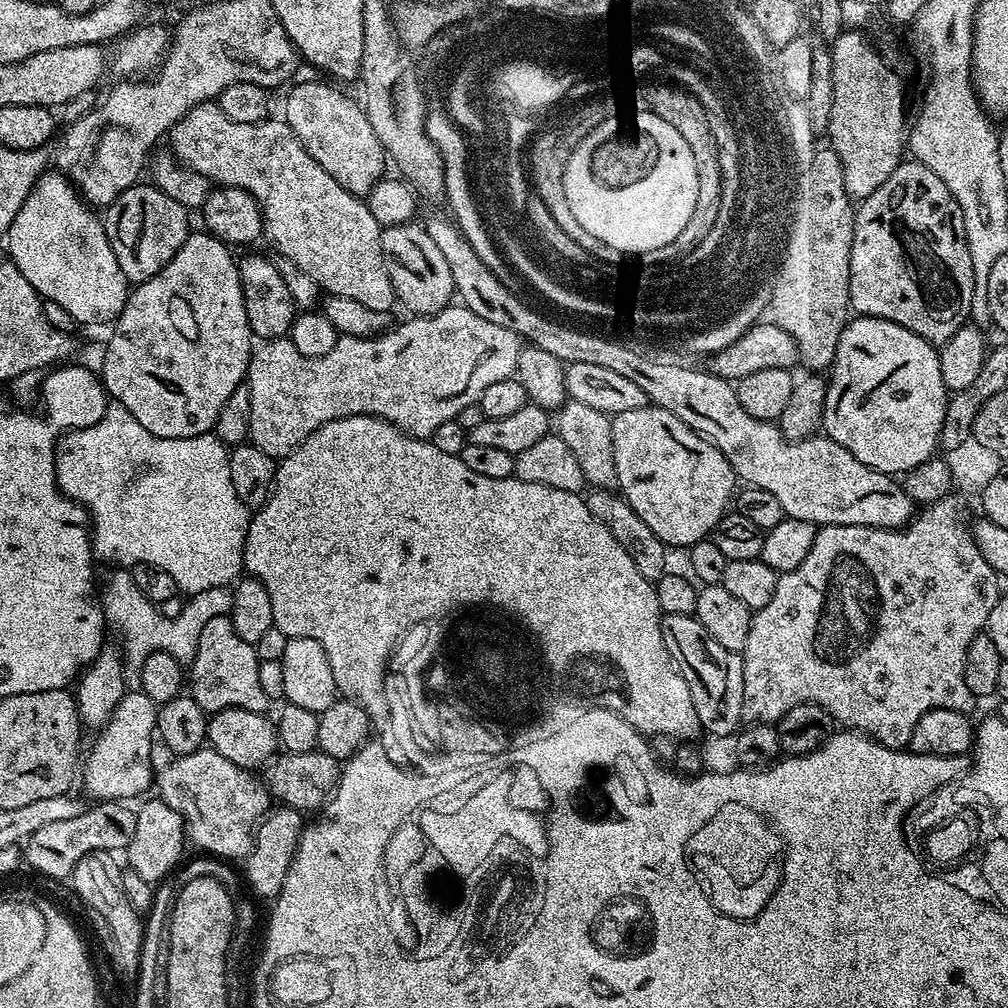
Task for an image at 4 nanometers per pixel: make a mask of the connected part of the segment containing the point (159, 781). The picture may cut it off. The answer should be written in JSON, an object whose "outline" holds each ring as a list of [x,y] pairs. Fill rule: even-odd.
{"outline":[[[211,746],[170,760],[154,778],[157,797],[185,822],[189,841],[203,853],[222,860],[245,859],[253,847],[254,831],[269,813],[272,796],[267,785],[249,769],[236,766]]]}

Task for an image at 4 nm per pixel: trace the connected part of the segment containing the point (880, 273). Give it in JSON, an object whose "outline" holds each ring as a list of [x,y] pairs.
{"outline":[[[915,158],[909,159],[909,161],[909,164],[908,161],[901,162],[894,170],[894,174],[890,174],[890,178],[886,178],[886,182],[882,182],[882,186],[878,186],[878,190],[874,190],[874,194],[870,194],[870,198],[859,201],[858,207],[855,209],[854,238],[850,246],[848,302],[853,313],[862,316],[877,316],[883,320],[889,320],[914,334],[918,334],[928,344],[939,346],[945,344],[950,338],[954,338],[954,334],[958,332],[963,324],[969,323],[972,315],[970,294],[974,294],[974,266],[970,266],[966,226],[962,218],[962,210],[958,206],[954,194],[950,194],[946,182],[942,182],[942,178],[938,178],[938,174],[934,174],[934,170],[930,170]]]}

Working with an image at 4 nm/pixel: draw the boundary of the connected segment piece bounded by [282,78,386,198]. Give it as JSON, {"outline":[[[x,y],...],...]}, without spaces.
{"outline":[[[323,79],[291,85],[284,100],[282,119],[300,139],[302,146],[352,196],[367,197],[369,190],[385,175],[386,153],[370,126],[368,115],[344,92],[324,84]]]}

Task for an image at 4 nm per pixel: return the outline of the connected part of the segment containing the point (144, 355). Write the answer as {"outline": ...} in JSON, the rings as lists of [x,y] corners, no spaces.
{"outline":[[[207,230],[193,231],[186,238],[186,242],[174,254],[174,258],[154,278],[146,282],[135,285],[128,293],[128,301],[125,302],[124,309],[114,321],[112,337],[106,340],[104,350],[104,367],[102,369],[102,379],[104,381],[104,391],[115,403],[126,406],[150,434],[161,436],[162,438],[190,438],[200,436],[204,432],[212,432],[216,427],[216,419],[226,406],[226,398],[234,394],[237,386],[245,383],[248,374],[248,363],[252,361],[254,351],[254,337],[252,327],[246,318],[246,306],[244,305],[244,295],[242,294],[242,282],[240,281],[240,266],[237,257],[232,257],[233,249],[224,241],[219,240]]]}

